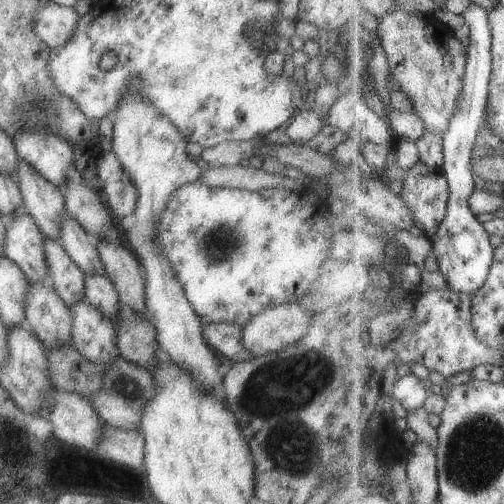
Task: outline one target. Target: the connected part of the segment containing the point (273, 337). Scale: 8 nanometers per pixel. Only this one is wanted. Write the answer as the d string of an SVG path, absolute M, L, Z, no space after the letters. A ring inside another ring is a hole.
M300 303L265 308L242 327L244 346L256 357L284 350L305 337L313 316Z

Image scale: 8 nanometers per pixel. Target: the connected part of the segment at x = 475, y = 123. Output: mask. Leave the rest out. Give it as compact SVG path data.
M473 4L464 14L471 29L472 44L470 52L465 93L459 102L459 110L452 119L450 130L445 136L445 165L451 184L451 197L445 221L431 238L432 251L436 256L440 270L448 286L463 293L477 292L487 284L495 263L496 249L492 246L489 229L476 218L471 198L476 190L472 163L472 152L481 138L480 132L487 120L487 107L491 96L491 78L493 75L493 30L489 21L489 12L479 4Z

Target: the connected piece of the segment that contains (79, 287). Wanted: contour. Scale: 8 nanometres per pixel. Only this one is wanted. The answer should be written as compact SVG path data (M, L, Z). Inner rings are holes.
M46 238L45 253L49 268L49 283L58 296L71 309L76 303L86 300L85 272L68 256L66 249L56 241Z

